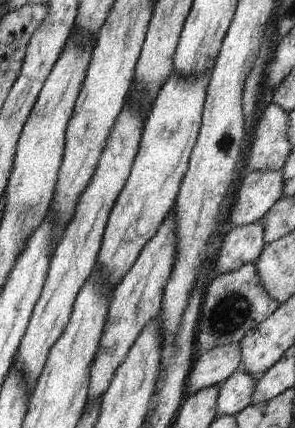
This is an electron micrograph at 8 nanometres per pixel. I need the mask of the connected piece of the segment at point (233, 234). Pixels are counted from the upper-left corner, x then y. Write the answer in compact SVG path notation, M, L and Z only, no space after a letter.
M261 222L242 227L227 227L212 268L228 273L239 270L246 264L254 264L265 245Z

